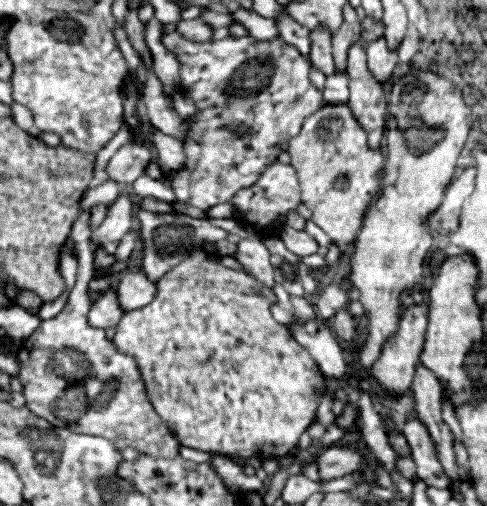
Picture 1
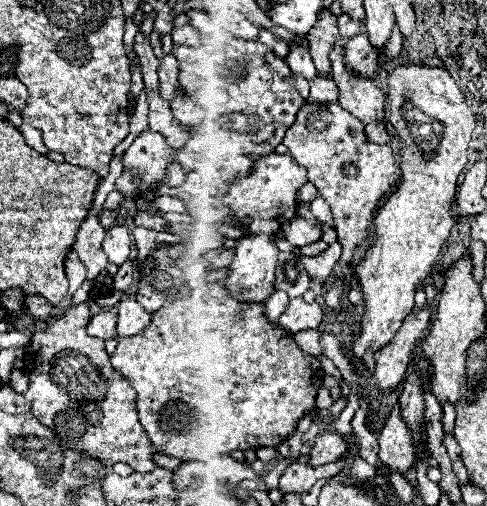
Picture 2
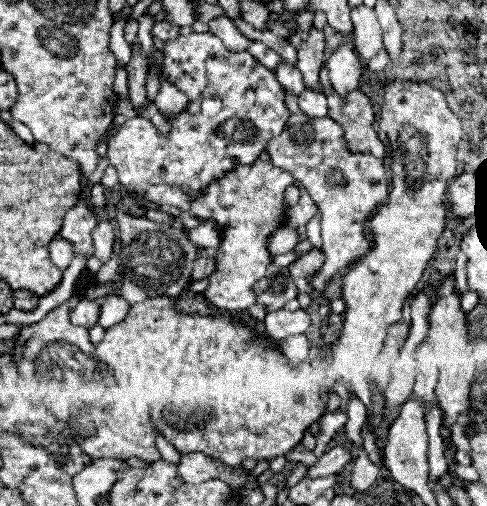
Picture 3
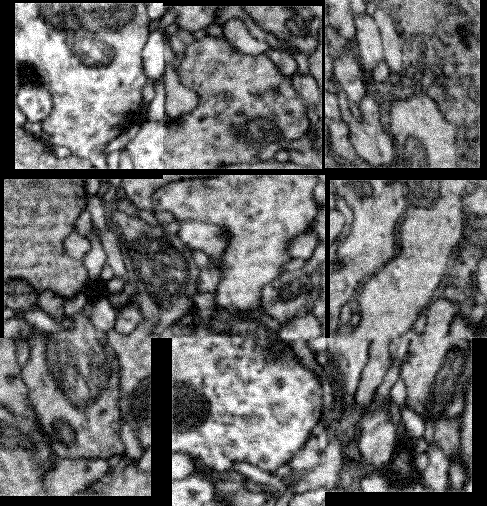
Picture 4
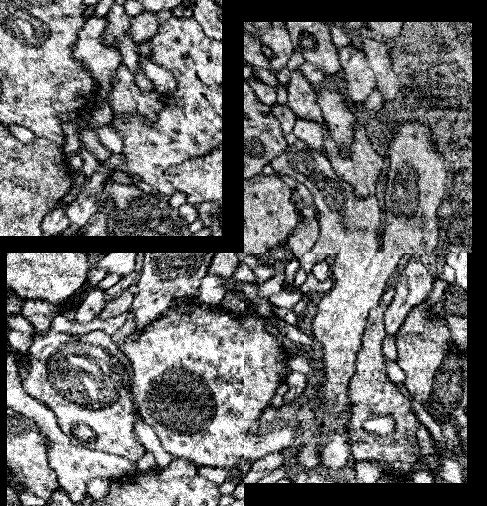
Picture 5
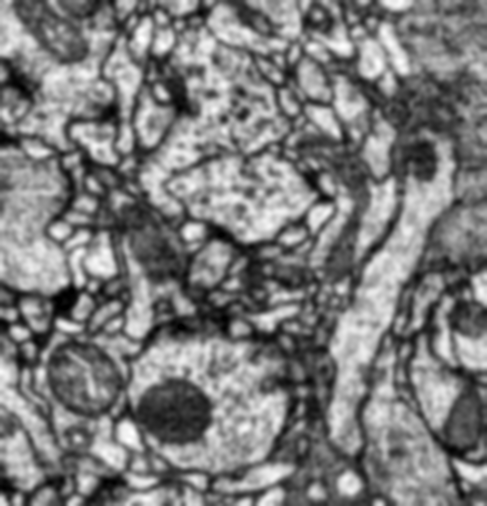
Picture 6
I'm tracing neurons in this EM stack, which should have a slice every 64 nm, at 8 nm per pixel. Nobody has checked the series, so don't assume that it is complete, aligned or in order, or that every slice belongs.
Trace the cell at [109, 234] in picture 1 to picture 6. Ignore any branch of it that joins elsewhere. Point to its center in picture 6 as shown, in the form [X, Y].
[101, 265]

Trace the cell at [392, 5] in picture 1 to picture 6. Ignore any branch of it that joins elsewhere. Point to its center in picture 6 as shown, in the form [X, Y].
[372, 64]

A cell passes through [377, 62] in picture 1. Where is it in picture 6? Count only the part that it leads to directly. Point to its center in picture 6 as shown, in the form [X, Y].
[353, 107]

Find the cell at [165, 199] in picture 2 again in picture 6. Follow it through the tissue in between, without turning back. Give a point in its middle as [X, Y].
[254, 197]

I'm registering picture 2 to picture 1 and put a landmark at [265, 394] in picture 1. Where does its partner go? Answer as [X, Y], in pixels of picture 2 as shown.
[263, 391]

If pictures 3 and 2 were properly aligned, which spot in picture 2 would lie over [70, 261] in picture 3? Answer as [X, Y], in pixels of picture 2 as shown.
[82, 269]

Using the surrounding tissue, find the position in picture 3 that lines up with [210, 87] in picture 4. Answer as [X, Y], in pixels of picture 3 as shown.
[196, 83]

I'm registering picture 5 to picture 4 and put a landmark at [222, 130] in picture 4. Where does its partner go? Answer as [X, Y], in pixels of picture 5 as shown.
[212, 114]

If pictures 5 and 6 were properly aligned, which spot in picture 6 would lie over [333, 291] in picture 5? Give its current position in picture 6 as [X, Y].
[353, 308]

